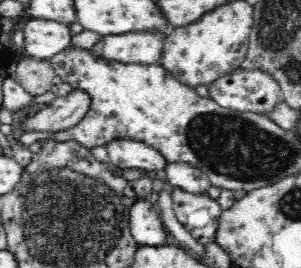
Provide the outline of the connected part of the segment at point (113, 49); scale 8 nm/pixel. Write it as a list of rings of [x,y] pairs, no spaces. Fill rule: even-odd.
[[[161,34],[100,36],[89,49],[89,57],[111,63],[158,63],[164,38]]]

